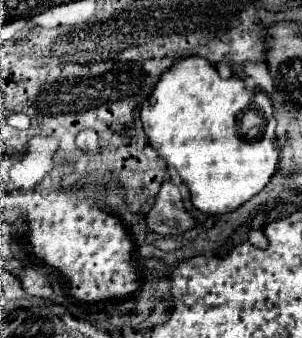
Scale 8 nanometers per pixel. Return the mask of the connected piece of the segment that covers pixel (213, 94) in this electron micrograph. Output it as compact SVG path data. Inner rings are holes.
M190 56L174 62L144 100L140 118L144 132L166 164L172 164L186 182L190 194L198 196L198 210L204 214L226 214L256 196L272 178L280 150L276 146L276 118L270 98L262 90L248 90L238 76L220 78L206 58Z

